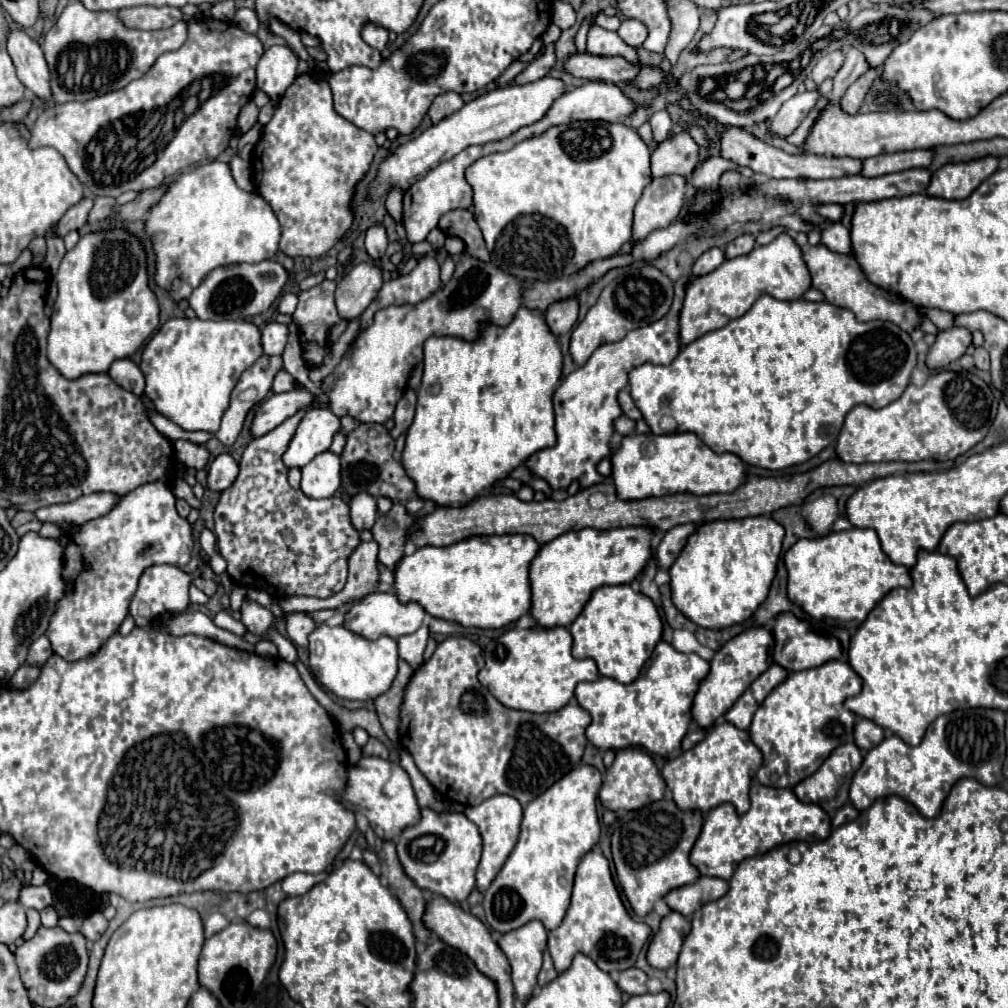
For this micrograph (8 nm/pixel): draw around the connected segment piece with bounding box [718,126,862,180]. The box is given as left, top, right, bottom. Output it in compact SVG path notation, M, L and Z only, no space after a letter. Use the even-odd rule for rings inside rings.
M726 126L718 134L718 138L720 138L720 156L722 158L732 160L738 166L748 166L756 174L776 178L776 180L778 178L800 178L800 176L806 176L810 180L828 180L828 178L842 178L842 176L862 172L862 160L834 158L834 156L804 156L804 154L792 156L792 154L786 154L784 150L778 150L778 148L766 144L758 136L750 134L748 130L736 128L736 126Z

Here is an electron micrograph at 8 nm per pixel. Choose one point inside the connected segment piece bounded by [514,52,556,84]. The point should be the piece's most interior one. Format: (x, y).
(538, 68)

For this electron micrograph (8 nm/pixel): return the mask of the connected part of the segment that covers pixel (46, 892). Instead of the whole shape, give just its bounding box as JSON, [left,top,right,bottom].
[18,884,52,910]

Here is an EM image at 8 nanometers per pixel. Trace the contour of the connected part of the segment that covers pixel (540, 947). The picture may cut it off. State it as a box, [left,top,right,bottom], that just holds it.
[498,920,546,1002]

